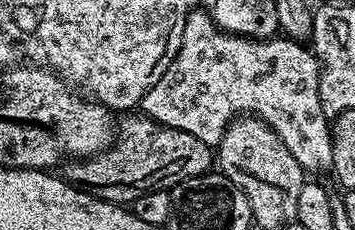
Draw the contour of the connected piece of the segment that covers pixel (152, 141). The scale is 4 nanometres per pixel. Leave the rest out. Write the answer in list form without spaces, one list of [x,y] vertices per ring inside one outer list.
[[[128,116],[125,122],[121,121],[119,123],[118,129],[114,135],[114,141],[107,148],[100,151],[99,154],[96,154],[92,158],[85,158],[83,160],[76,160],[67,167],[68,174],[66,173],[67,181],[71,182],[74,186],[79,186],[82,190],[87,190],[88,193],[93,194],[96,198],[101,198],[107,202],[115,202],[117,204],[130,204],[138,196],[142,196],[148,190],[155,190],[158,187],[162,188],[171,188],[177,183],[181,182],[182,179],[193,178],[196,175],[202,175],[207,173],[211,169],[211,162],[213,165],[214,162],[214,152],[213,149],[203,144],[202,140],[199,140],[196,136],[184,132],[182,129],[170,128],[168,125],[163,125],[160,122],[156,122],[153,118],[147,116],[139,116],[140,118],[132,118],[136,116]]]

